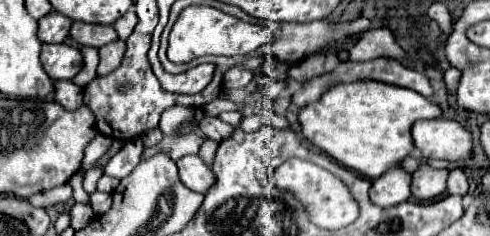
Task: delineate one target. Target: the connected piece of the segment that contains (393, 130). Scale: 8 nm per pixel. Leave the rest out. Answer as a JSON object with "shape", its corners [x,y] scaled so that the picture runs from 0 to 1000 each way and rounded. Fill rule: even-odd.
{"shape":[[[724,343],[671,369],[655,419],[614,462],[610,521],[618,581],[671,665],[753,758],[769,758],[798,708],[814,708],[818,682],[843,648],[843,521],[855,504],[892,504],[900,487],[904,462],[851,386],[769,343]]]}

